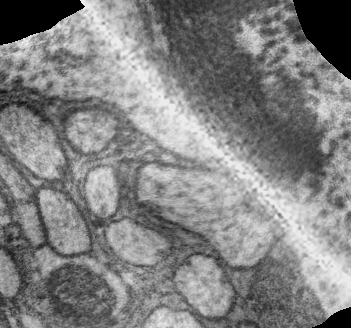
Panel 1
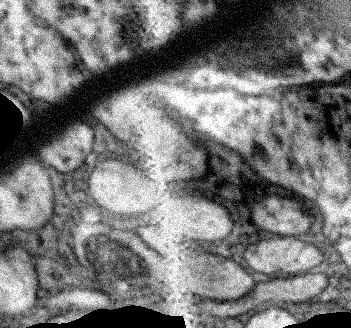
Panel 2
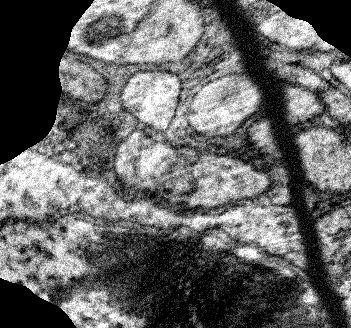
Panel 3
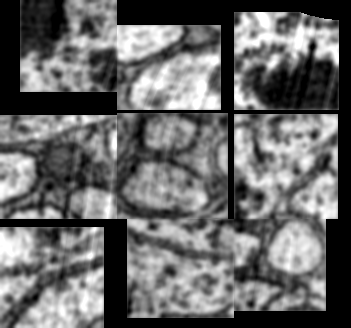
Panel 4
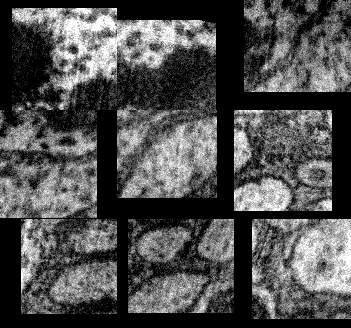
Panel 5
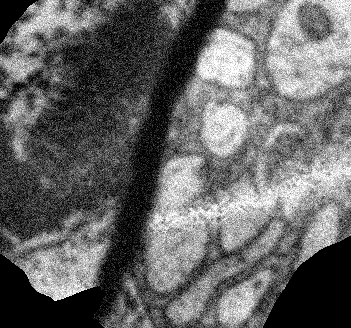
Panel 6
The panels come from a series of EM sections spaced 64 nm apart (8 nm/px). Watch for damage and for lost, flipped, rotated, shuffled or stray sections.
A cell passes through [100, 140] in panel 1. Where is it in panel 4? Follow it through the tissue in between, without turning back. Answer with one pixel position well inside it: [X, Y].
[170, 131]

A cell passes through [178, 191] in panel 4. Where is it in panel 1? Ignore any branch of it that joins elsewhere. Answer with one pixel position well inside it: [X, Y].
[31, 144]

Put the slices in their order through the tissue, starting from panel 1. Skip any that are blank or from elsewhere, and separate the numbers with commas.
1, 6, 3, 2, 5, 4

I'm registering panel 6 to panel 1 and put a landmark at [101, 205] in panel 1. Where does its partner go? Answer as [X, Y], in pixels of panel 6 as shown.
[194, 174]

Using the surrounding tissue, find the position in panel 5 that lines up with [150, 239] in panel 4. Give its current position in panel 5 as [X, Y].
[4, 153]

